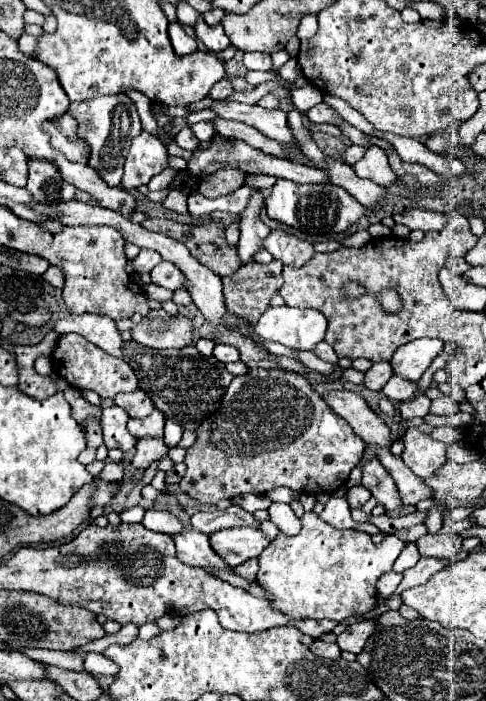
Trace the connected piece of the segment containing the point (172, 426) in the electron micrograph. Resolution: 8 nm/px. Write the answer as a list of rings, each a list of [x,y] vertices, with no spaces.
[[[167,418],[167,422],[165,422],[165,436],[163,436],[165,446],[167,448],[175,448],[177,442],[181,440],[181,434],[183,434],[183,428],[177,422],[173,422],[171,418]]]

